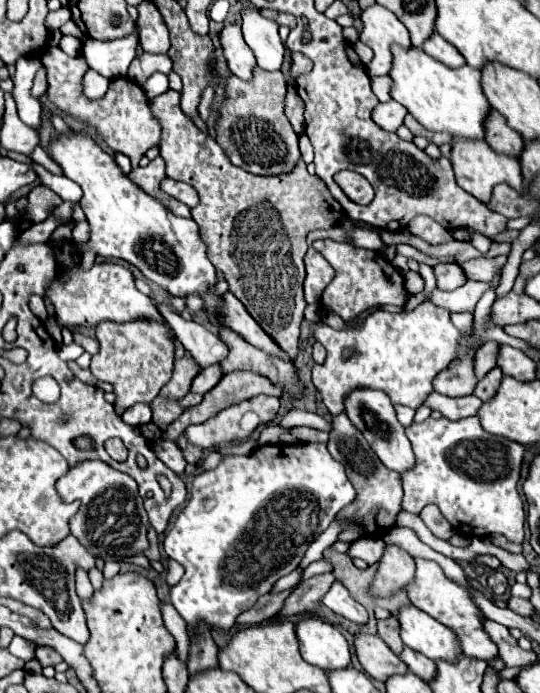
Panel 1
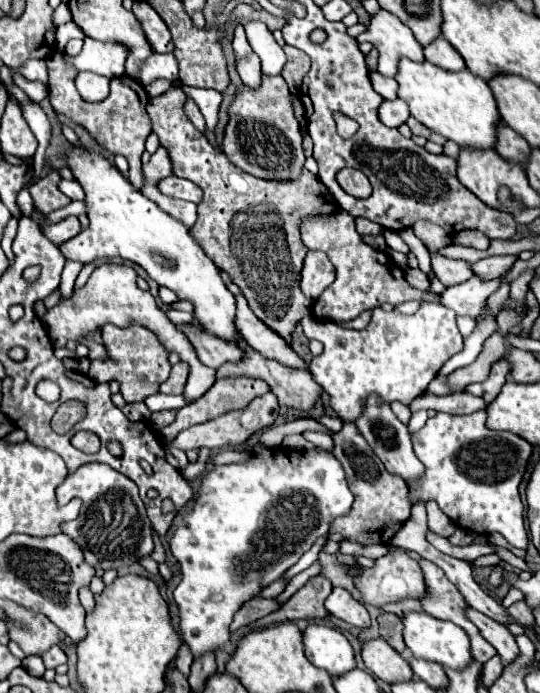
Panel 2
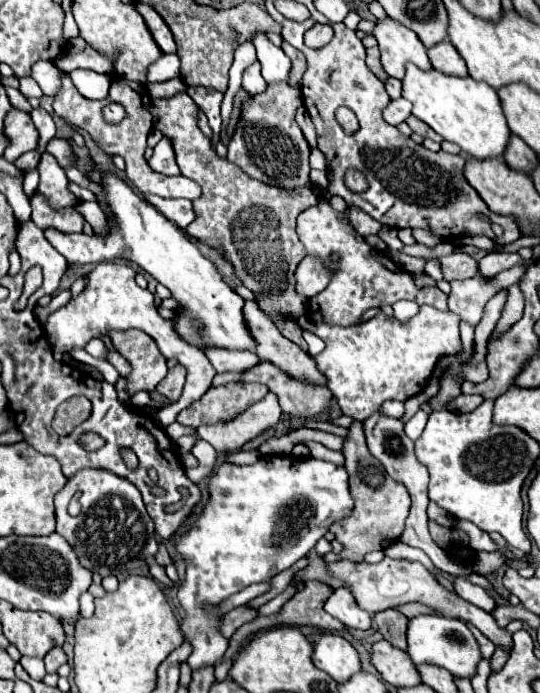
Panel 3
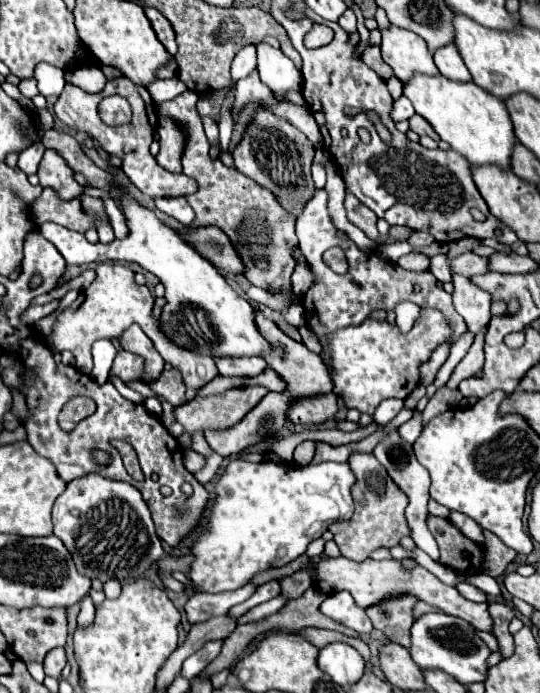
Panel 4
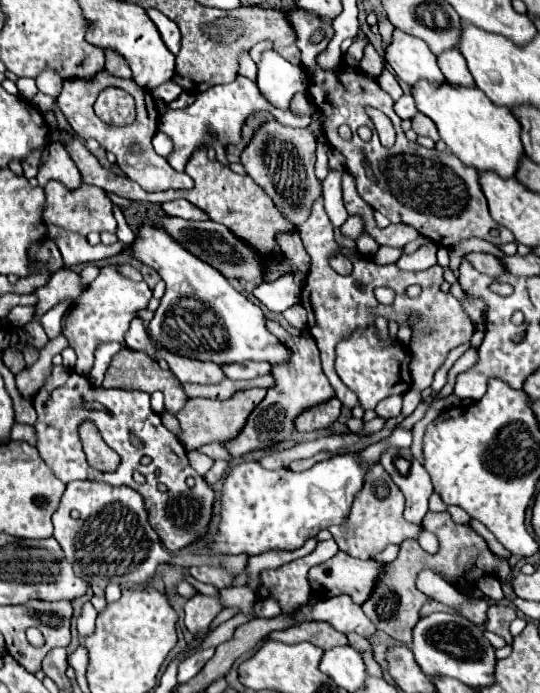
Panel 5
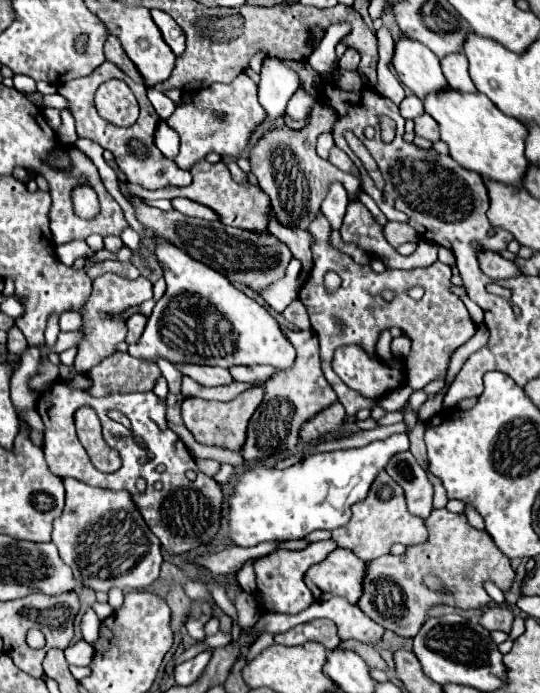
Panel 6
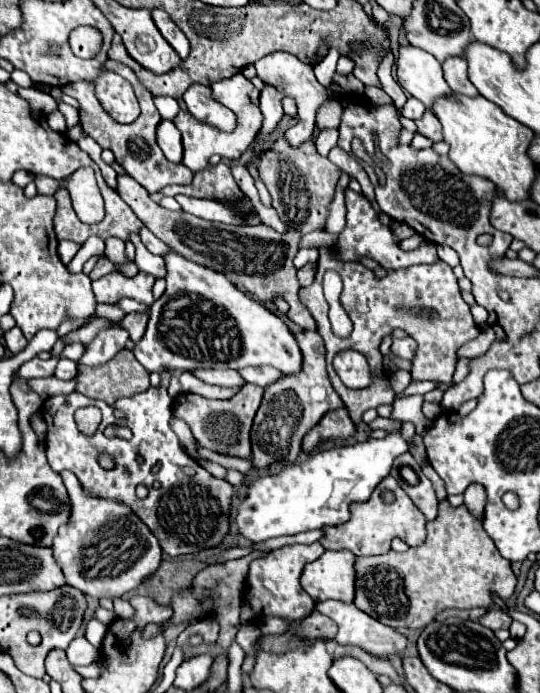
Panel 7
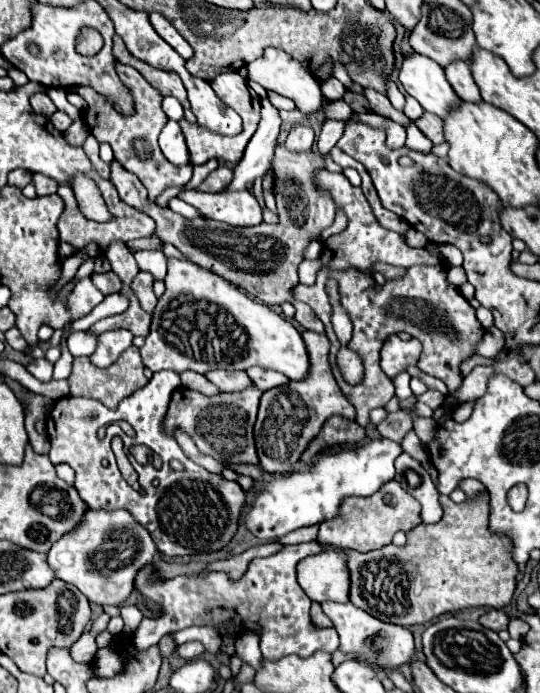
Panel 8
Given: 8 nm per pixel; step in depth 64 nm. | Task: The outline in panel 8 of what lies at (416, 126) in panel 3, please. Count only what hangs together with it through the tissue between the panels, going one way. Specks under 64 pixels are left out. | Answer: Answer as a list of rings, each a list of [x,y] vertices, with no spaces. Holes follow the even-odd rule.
[[[424,112],[418,120],[416,126],[434,142],[434,144],[442,144],[444,142],[444,122],[438,116],[430,116],[428,112]]]

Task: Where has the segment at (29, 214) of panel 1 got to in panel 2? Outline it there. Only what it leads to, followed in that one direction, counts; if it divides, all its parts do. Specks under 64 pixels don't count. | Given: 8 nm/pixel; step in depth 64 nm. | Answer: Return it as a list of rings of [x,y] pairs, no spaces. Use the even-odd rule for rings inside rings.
[[[48,166],[48,174],[30,188],[30,194],[32,194],[32,198],[34,198],[34,204],[36,204],[36,208],[38,208],[41,213],[49,214],[56,210],[57,207],[65,207],[72,202],[72,200],[70,200],[66,194],[62,194],[62,190],[58,188],[60,180],[62,180],[62,176],[58,174],[58,170],[52,168],[52,166]]]

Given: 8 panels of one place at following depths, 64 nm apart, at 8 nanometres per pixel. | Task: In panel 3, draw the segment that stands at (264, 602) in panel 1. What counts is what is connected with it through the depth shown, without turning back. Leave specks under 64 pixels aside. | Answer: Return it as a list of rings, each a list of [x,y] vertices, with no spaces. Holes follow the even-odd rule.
[[[240,606],[240,608],[234,608],[232,612],[228,612],[222,620],[220,620],[220,634],[224,638],[230,638],[236,628],[240,628],[242,624],[250,622],[252,618],[256,618],[256,610],[252,608],[246,608],[246,606]]]

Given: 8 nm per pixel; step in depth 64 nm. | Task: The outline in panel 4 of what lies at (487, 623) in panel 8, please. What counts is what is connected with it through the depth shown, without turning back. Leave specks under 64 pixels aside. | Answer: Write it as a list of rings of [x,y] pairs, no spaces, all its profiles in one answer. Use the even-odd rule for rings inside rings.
[[[492,602],[490,608],[488,608],[490,616],[492,616],[492,622],[494,622],[494,636],[498,638],[498,644],[500,644],[500,652],[502,656],[510,656],[512,654],[512,634],[508,632],[508,624],[510,620],[516,616],[514,614],[514,608],[508,606],[508,604],[498,604],[498,602]]]

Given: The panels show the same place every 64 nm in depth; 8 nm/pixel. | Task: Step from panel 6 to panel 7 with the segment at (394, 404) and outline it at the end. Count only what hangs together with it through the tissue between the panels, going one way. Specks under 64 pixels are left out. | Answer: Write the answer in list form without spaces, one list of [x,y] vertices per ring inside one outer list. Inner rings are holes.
[[[410,382],[410,386],[406,388],[404,396],[410,396],[410,394],[426,394],[430,390],[434,390],[436,384],[434,382]]]

